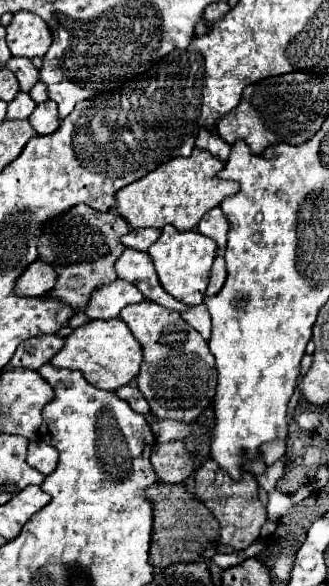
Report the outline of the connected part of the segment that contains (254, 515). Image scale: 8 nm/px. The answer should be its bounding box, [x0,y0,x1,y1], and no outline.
[195,459,267,549]

